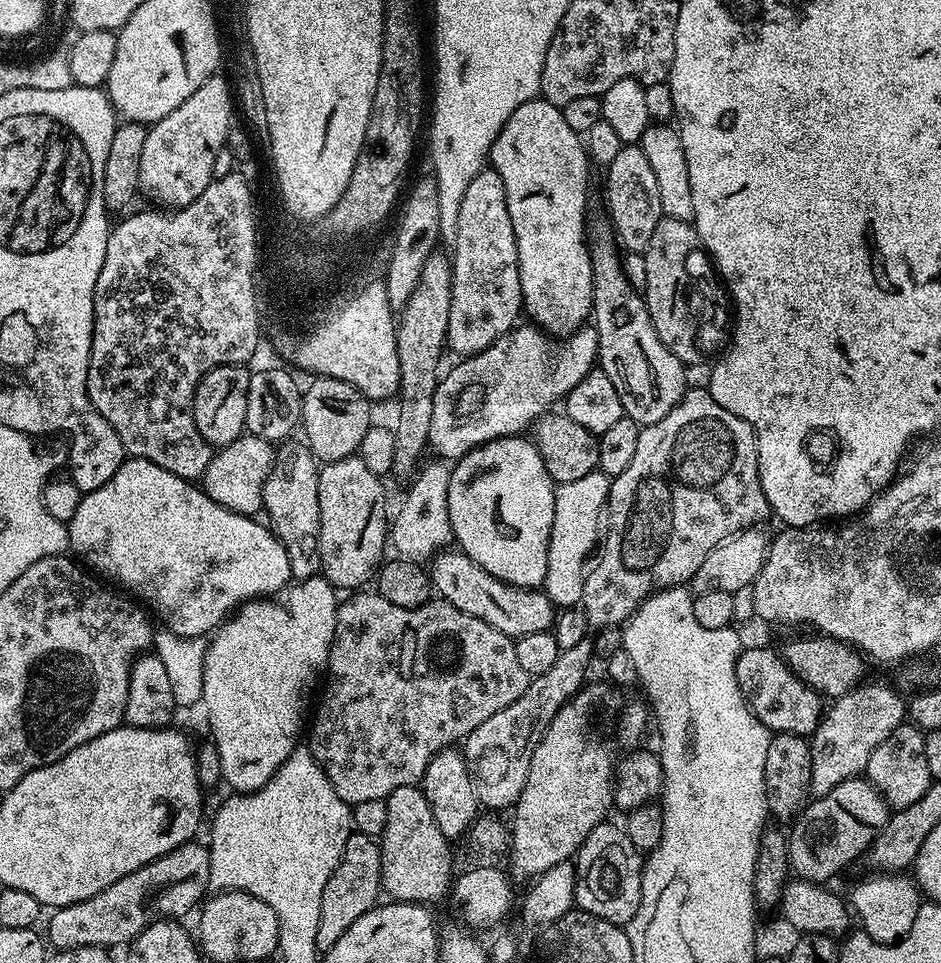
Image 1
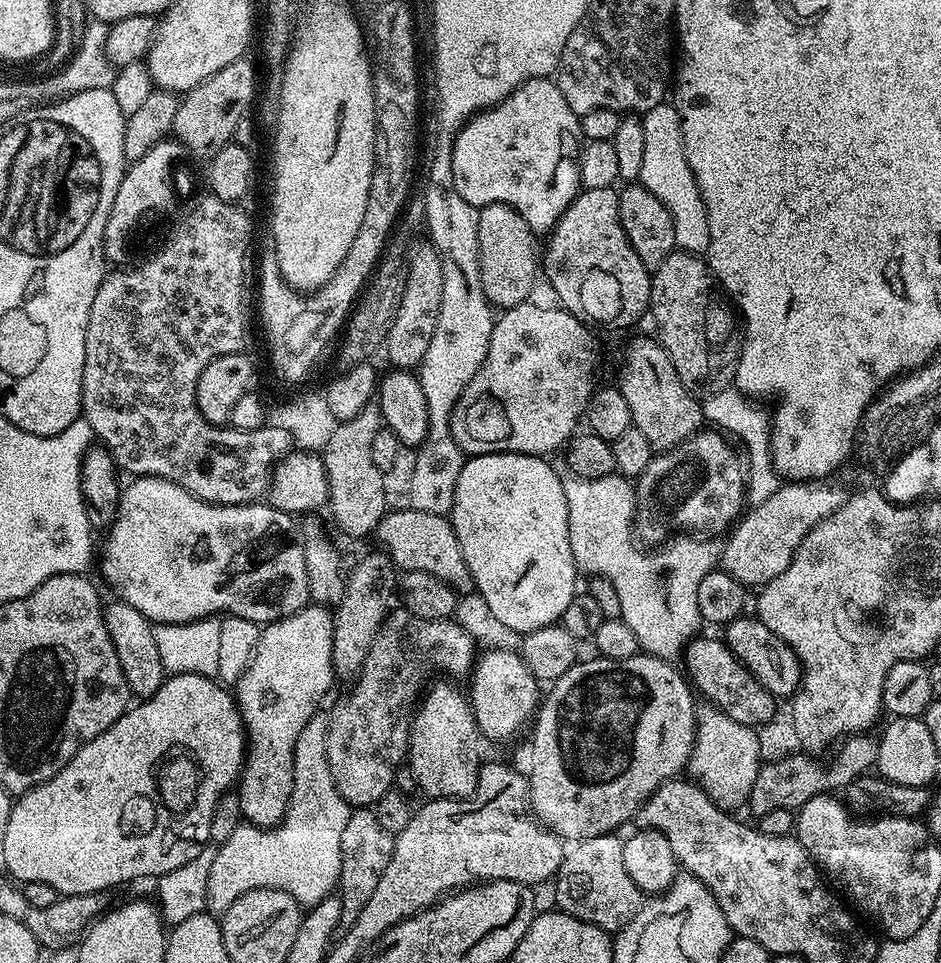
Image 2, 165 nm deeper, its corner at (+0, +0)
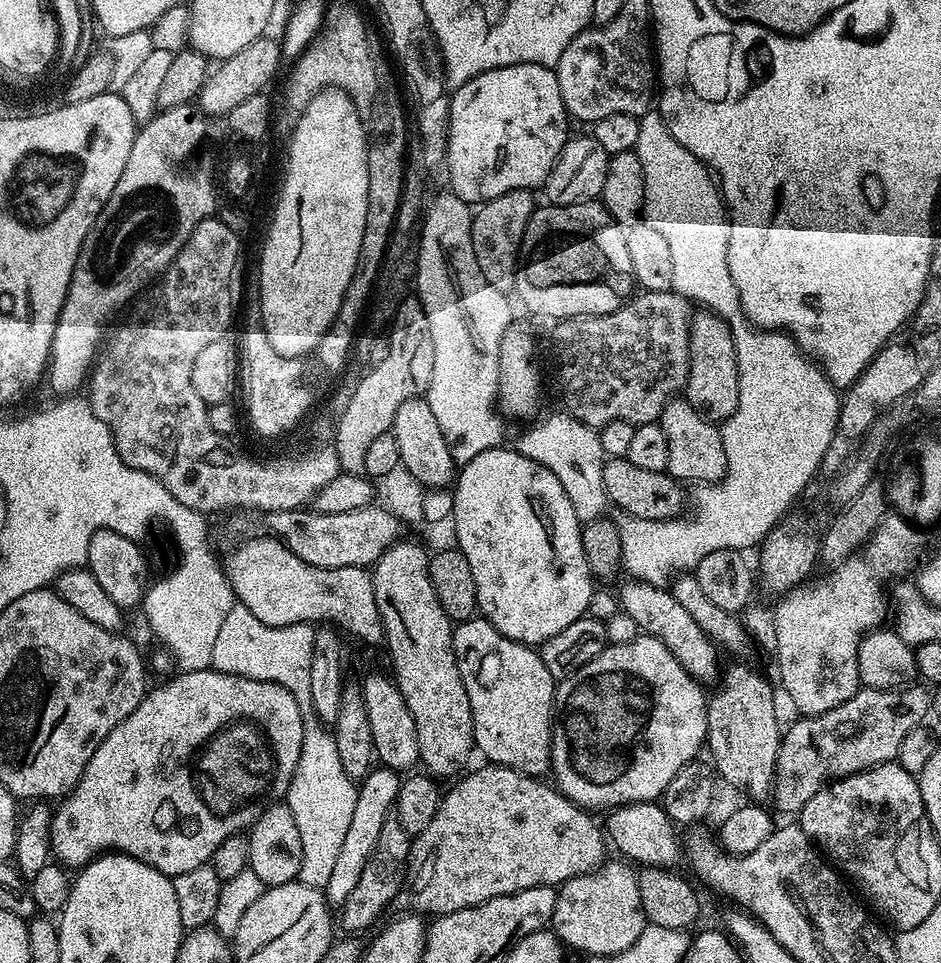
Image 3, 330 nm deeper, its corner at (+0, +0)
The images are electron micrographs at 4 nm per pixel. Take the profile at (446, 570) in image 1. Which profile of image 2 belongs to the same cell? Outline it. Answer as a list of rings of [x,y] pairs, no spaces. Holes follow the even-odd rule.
[[[404,506],[401,512],[392,510],[385,515],[384,521],[376,527],[374,540],[380,543],[377,545],[392,559],[401,573],[434,574],[434,578],[442,578],[442,582],[446,582],[460,594],[473,587],[466,558],[462,558],[462,546],[458,546],[458,538],[448,516],[426,514],[417,508]]]

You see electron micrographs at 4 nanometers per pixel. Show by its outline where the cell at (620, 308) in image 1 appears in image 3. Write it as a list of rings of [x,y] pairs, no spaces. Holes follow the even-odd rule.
[[[687,398],[671,400],[660,415],[659,424],[666,430],[666,442],[670,442],[670,462],[667,473],[678,481],[692,486],[715,484],[728,473],[726,446],[722,446],[720,428],[711,420],[705,420]]]

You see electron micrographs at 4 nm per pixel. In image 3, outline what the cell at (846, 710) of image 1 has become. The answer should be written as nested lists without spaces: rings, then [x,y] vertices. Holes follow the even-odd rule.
[[[889,514],[863,545],[862,554],[835,565],[817,584],[805,582],[775,601],[778,684],[794,698],[801,717],[826,714],[860,691],[860,640],[877,631],[890,616],[890,600],[880,580],[903,577],[917,567],[924,544],[915,531],[909,521]]]

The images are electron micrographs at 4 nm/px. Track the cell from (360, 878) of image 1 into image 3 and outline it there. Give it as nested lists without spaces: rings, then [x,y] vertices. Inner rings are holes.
[[[390,818],[386,826],[382,826],[382,838],[378,838],[378,846],[366,866],[362,870],[362,878],[354,888],[354,894],[344,905],[342,920],[345,933],[364,932],[391,904],[399,897],[408,879],[408,862],[412,859],[412,840],[408,831],[400,825],[396,818]]]

